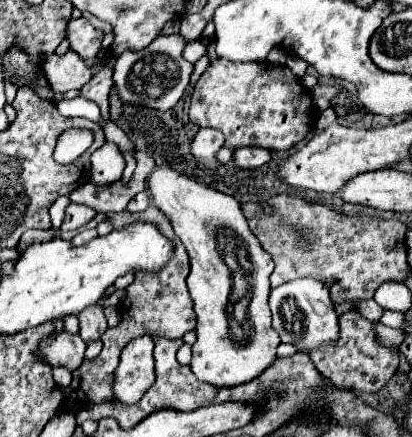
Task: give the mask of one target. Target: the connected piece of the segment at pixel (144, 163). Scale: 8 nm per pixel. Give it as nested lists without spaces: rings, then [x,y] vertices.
[[[138,151],[138,165],[136,171],[132,173],[130,181],[116,181],[112,185],[104,185],[104,187],[94,187],[92,183],[84,183],[78,189],[72,191],[72,203],[82,203],[88,205],[100,213],[112,213],[112,211],[124,211],[128,201],[140,193],[146,185],[146,177],[150,173],[150,169],[154,169],[154,159],[148,157],[146,153]]]

